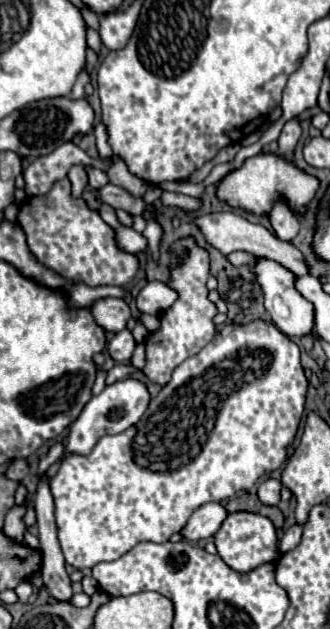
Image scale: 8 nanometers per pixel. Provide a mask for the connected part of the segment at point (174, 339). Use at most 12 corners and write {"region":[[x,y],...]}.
{"region":[[195,242],[169,286],[179,300],[147,338],[145,376],[167,384],[173,370],[215,334],[207,300],[209,258]]}

